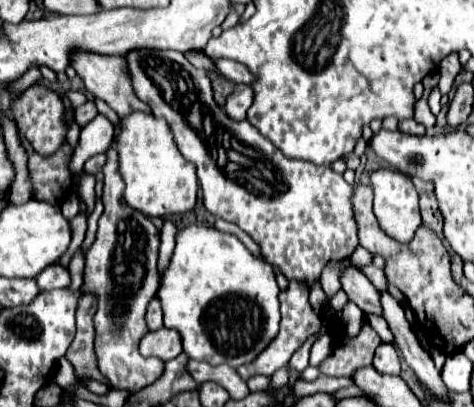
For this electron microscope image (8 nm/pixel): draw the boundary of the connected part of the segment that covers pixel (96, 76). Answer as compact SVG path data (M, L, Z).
M77 52L71 58L71 66L81 76L87 92L91 92L95 98L107 102L117 112L119 118L125 118L133 112L151 112L149 106L135 96L125 56L101 56L101 54L91 54L91 52Z

